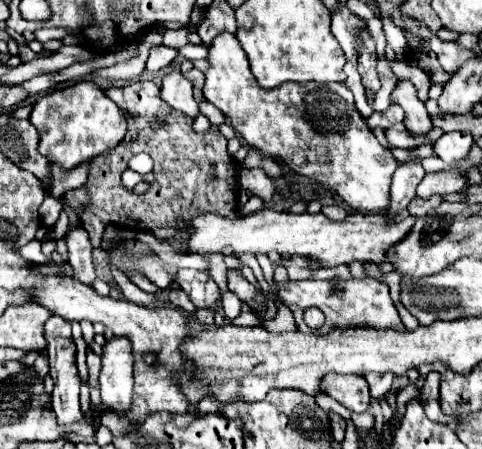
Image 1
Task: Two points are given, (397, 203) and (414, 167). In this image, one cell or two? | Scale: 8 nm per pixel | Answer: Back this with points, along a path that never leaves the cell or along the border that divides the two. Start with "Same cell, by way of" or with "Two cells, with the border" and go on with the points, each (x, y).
Same cell, by way of (401, 185)

